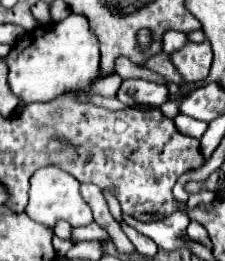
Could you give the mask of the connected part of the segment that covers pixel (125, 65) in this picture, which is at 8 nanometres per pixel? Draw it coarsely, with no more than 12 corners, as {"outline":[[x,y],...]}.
{"outline":[[116,58],[120,78],[144,78],[166,84],[160,74],[132,64],[128,58]]}

